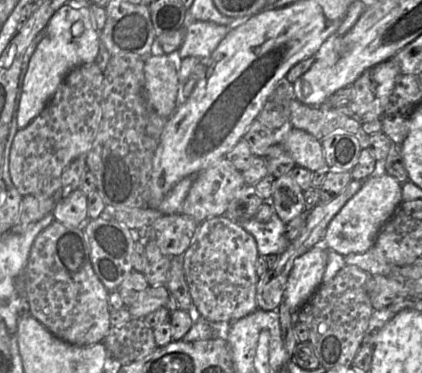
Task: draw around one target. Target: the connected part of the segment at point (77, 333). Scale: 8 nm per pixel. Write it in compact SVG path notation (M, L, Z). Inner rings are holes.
M53 221L35 238L26 272L26 297L31 316L67 343L89 346L104 341L111 328L109 291L94 272L83 227Z

